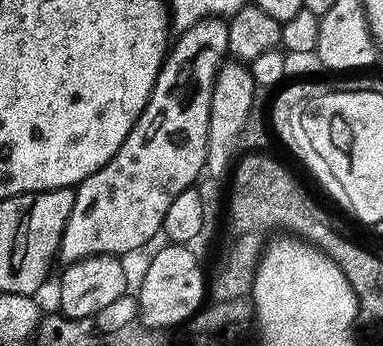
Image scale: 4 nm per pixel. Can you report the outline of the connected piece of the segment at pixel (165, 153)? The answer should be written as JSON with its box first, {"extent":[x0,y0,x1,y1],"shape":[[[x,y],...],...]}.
{"extent":[59,17,228,262],"shape":[[[206,17],[182,30],[176,41],[174,38],[145,111],[141,111],[137,123],[133,123],[133,131],[125,135],[125,143],[117,147],[113,159],[80,181],[75,189],[73,211],[69,211],[69,223],[65,223],[59,244],[60,262],[80,261],[83,257],[102,253],[124,255],[123,253],[137,252],[142,245],[147,245],[155,236],[160,236],[165,213],[172,206],[173,199],[200,180],[203,165],[207,162],[209,103],[213,101],[213,83],[220,65],[228,56],[227,24],[222,17]]]}

